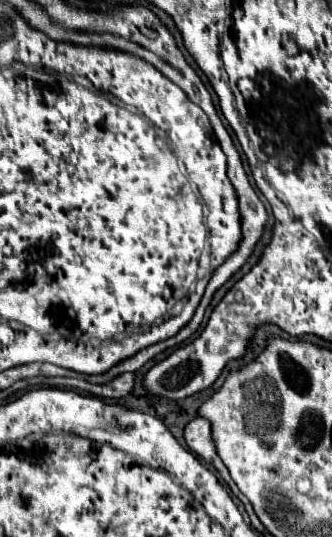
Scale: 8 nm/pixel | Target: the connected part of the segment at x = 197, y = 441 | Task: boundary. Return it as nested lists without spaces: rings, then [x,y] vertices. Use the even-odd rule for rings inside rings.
[[[196,417],[194,421],[190,421],[190,423],[186,425],[184,437],[186,437],[188,447],[190,447],[194,453],[198,453],[206,463],[212,463],[212,465],[216,467],[216,471],[218,471],[218,473],[222,475],[222,479],[228,483],[228,487],[232,489],[232,493],[234,493],[242,503],[246,503],[246,511],[252,513],[252,505],[250,505],[248,499],[240,493],[240,489],[238,489],[236,483],[232,481],[232,477],[230,477],[226,465],[222,463],[222,459],[220,459],[218,453],[216,453],[216,445],[214,445],[214,439],[212,439],[212,425],[210,425],[210,421],[204,419],[204,417]]]

